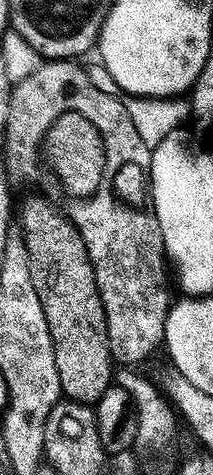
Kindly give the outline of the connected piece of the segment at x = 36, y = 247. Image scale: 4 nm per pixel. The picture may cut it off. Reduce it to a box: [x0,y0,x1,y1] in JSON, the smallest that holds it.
[21,200,113,406]

